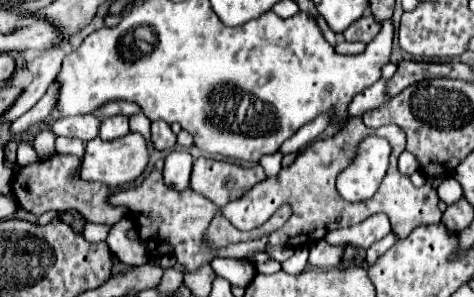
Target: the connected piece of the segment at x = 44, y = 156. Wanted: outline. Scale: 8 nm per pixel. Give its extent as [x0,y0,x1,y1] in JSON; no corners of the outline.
[34,130,56,160]

